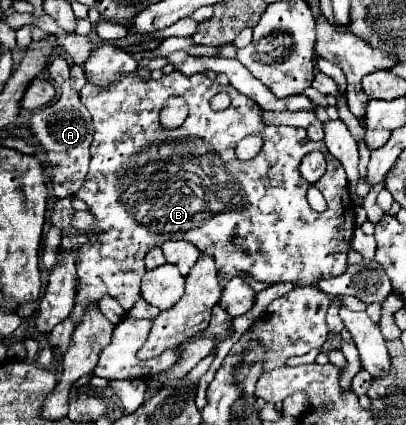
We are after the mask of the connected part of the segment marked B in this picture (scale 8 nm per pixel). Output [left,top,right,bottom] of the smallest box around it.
[62,72,354,322]

